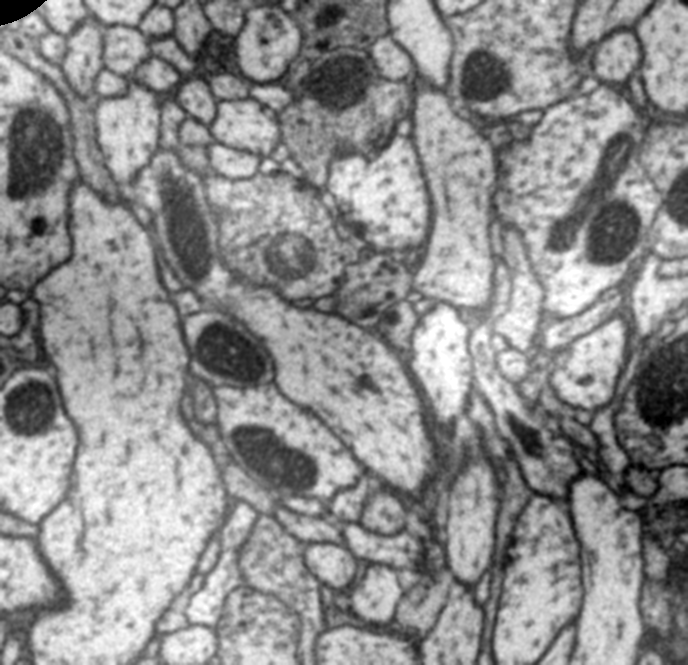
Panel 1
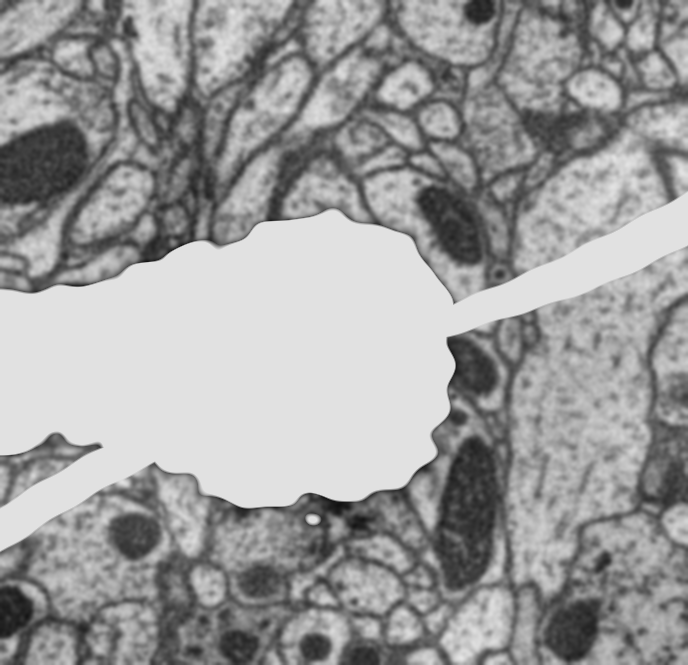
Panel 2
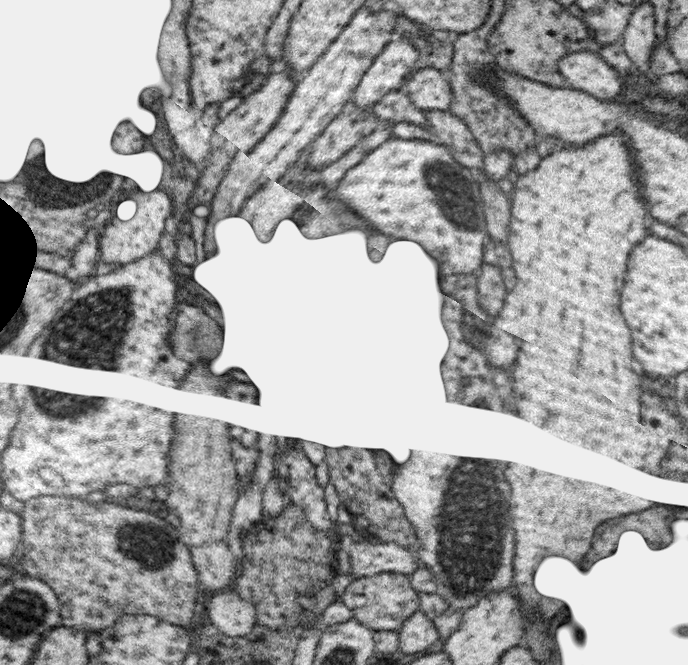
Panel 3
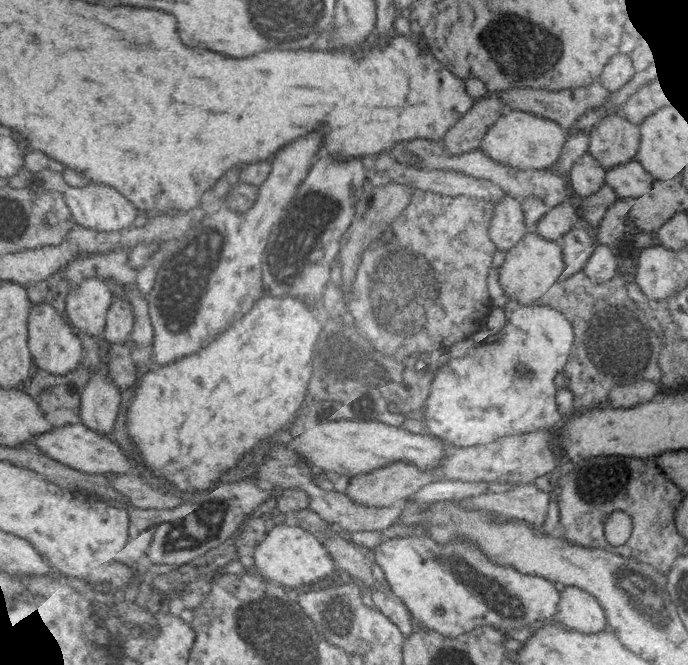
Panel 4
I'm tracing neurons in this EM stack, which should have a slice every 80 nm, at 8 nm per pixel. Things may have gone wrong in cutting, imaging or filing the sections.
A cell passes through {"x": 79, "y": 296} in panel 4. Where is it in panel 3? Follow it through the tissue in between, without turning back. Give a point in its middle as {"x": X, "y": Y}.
{"x": 428, "y": 88}

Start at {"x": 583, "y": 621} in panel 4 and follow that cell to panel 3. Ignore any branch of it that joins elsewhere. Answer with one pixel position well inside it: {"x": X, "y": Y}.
{"x": 1, "y": 528}

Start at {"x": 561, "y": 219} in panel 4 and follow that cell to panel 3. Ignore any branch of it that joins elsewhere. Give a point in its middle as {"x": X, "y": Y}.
{"x": 416, "y": 635}

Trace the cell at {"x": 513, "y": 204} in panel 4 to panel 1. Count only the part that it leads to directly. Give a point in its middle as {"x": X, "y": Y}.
{"x": 232, "y": 163}

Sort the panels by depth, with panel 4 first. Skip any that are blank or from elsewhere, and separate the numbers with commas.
4, 1, 2, 3

